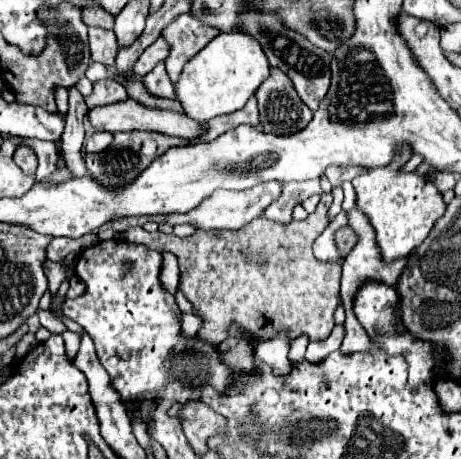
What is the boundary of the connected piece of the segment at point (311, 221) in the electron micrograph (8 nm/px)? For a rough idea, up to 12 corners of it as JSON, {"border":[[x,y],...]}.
{"border":[[265,216],[189,238],[129,228],[173,252],[181,292],[219,346],[229,328],[323,340],[342,264],[311,246],[311,216]]}

